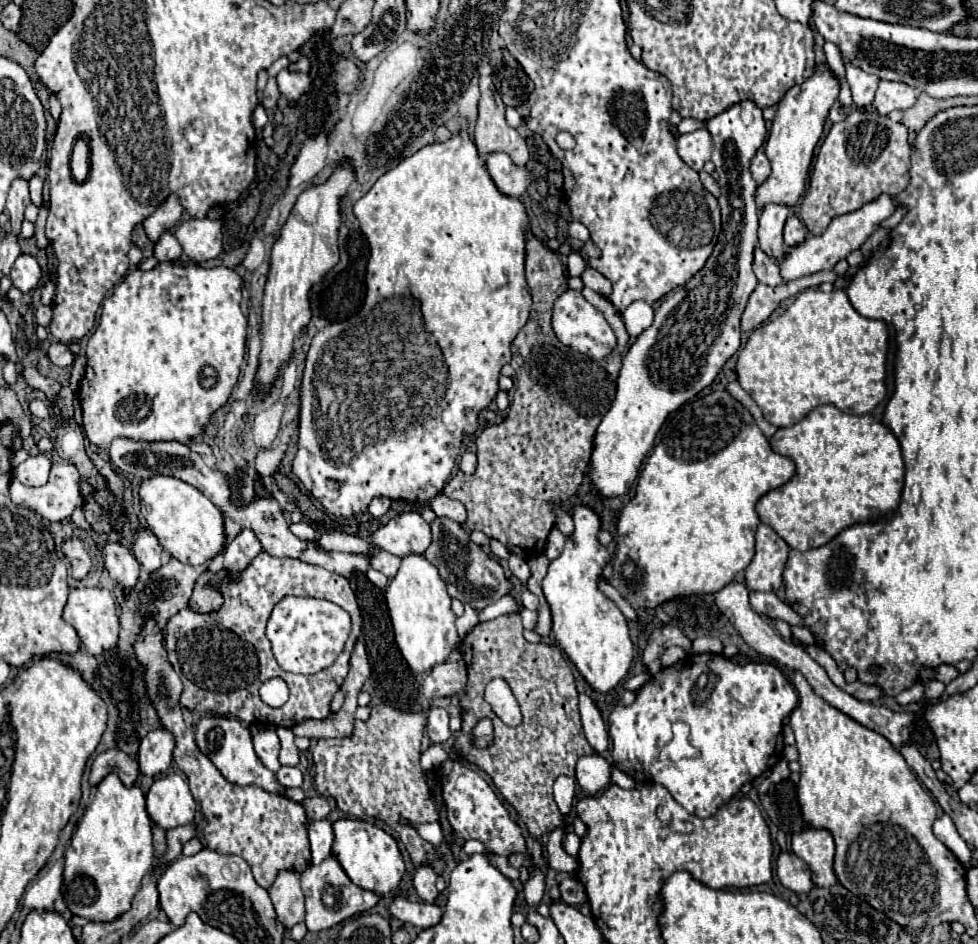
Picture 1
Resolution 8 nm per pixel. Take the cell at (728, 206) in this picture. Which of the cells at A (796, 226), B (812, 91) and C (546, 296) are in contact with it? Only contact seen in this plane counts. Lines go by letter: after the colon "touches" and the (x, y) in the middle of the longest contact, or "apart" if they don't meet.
A: apart
B: touches (756, 198)
C: touches (607, 411)

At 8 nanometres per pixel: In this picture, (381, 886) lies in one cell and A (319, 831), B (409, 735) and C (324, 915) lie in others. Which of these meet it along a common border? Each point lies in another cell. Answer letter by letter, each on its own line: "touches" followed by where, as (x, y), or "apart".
A: touches (333, 840)
B: touches (354, 818)
C: touches (353, 881)

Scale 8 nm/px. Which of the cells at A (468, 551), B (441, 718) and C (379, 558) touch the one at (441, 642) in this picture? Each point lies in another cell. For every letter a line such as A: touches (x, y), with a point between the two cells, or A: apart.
A: touches (439, 575)
B: apart
C: touches (397, 570)

